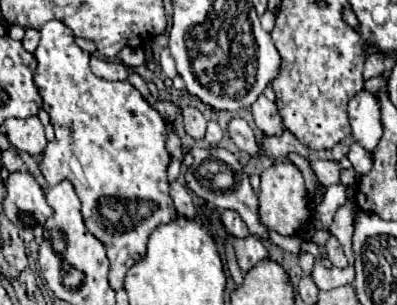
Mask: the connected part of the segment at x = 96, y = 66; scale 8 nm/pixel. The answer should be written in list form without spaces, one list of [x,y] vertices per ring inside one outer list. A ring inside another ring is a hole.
[[[92,58],[90,60],[90,68],[96,76],[100,78],[106,78],[106,80],[128,80],[128,68],[122,66],[120,62],[108,62],[108,60],[102,60],[102,58]]]

